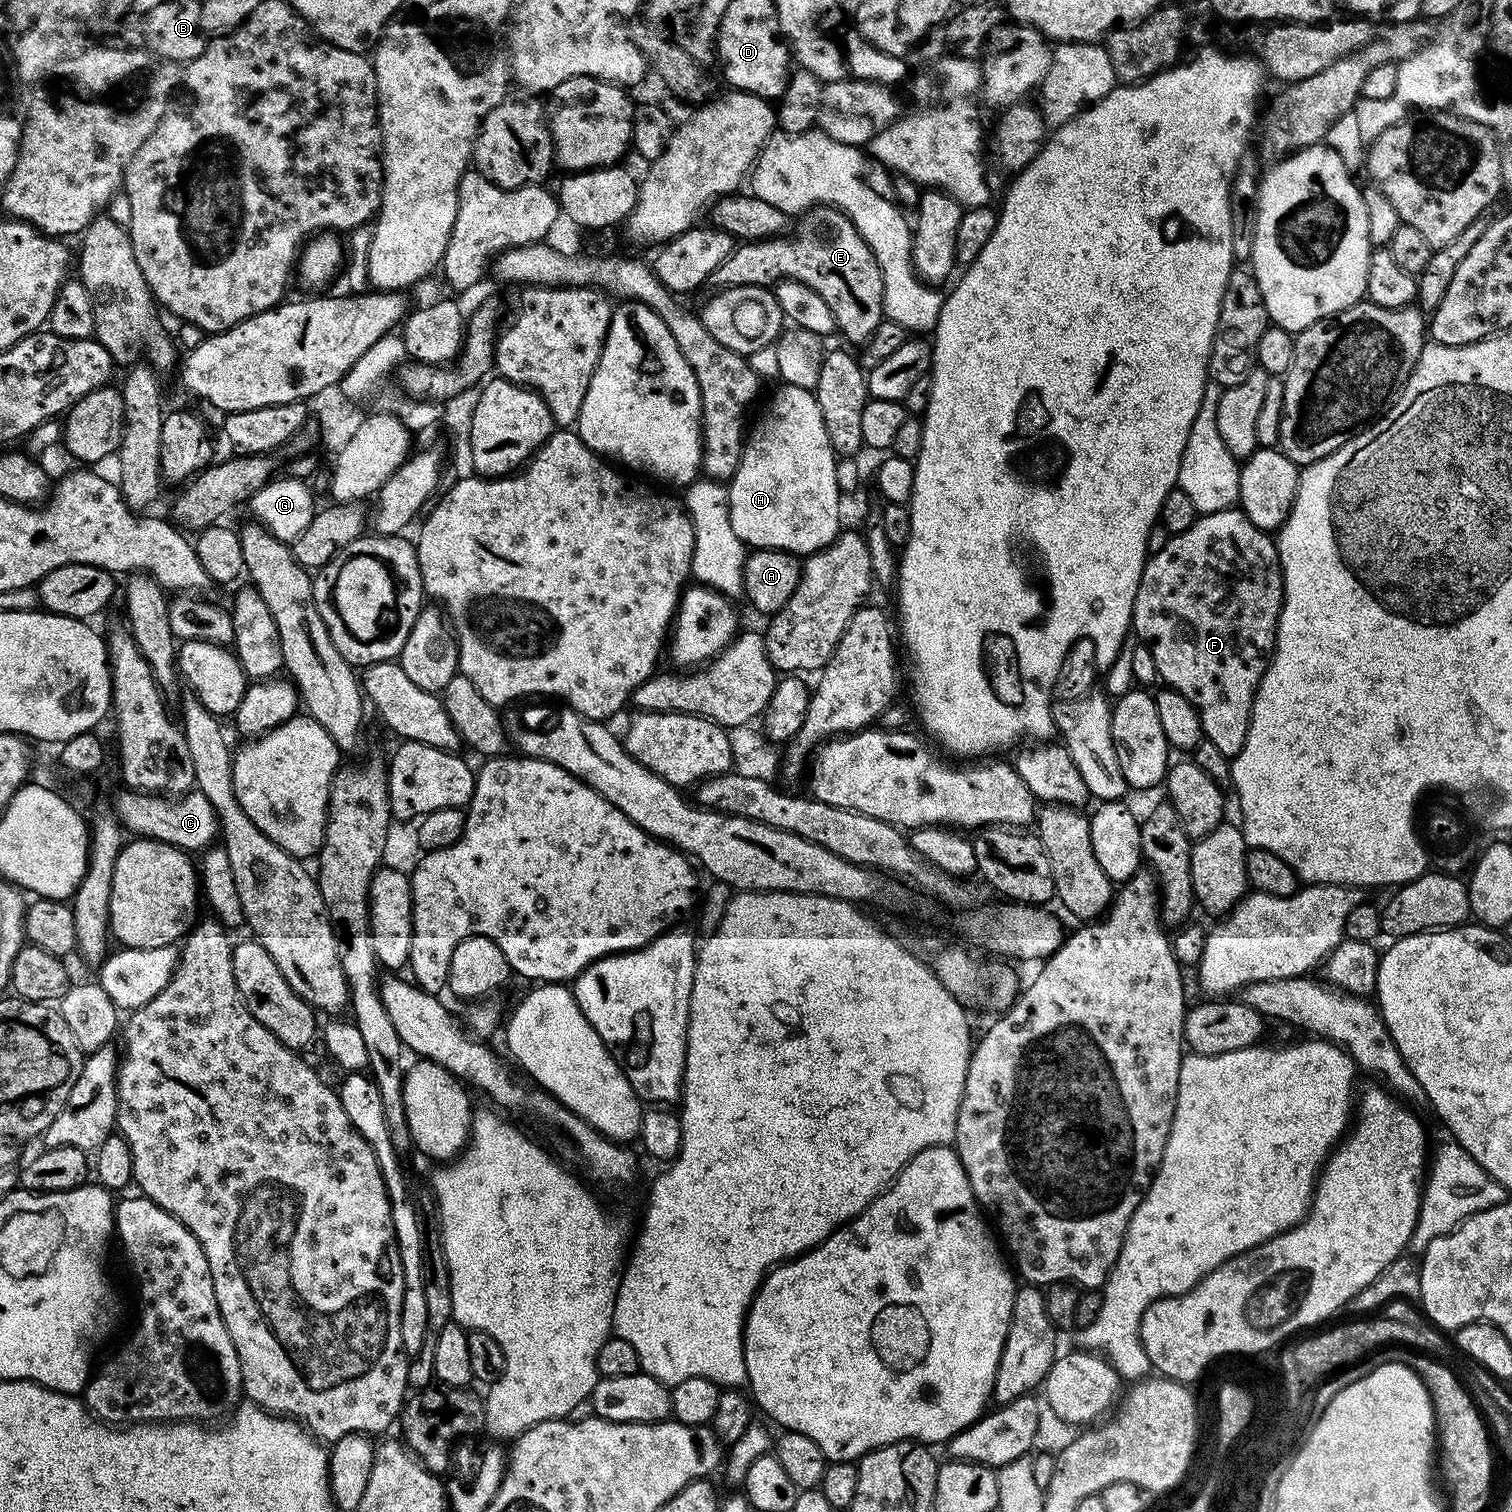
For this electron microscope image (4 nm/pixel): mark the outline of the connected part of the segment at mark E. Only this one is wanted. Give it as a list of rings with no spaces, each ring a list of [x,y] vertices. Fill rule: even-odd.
[[[817,204],[815,208],[808,208],[795,217],[787,234],[772,237],[771,240],[753,240],[733,247],[732,253],[713,270],[711,283],[716,283],[717,289],[737,288],[738,286],[772,286],[783,280],[797,280],[804,283],[823,302],[829,306],[836,320],[839,335],[853,340],[857,346],[863,345],[869,337],[875,334],[881,321],[885,319],[882,306],[882,270],[878,270],[878,262],[866,246],[866,242],[858,234],[854,222],[844,212],[831,208],[829,204]]]

